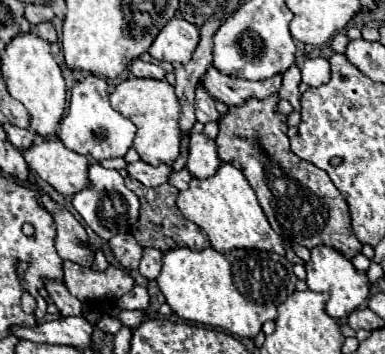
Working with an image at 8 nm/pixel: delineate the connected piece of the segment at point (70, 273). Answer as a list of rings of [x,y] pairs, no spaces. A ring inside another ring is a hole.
[[[64,262],[64,286],[80,301],[122,298],[134,288],[134,278],[124,268],[110,266],[106,272],[96,272],[76,262]]]

